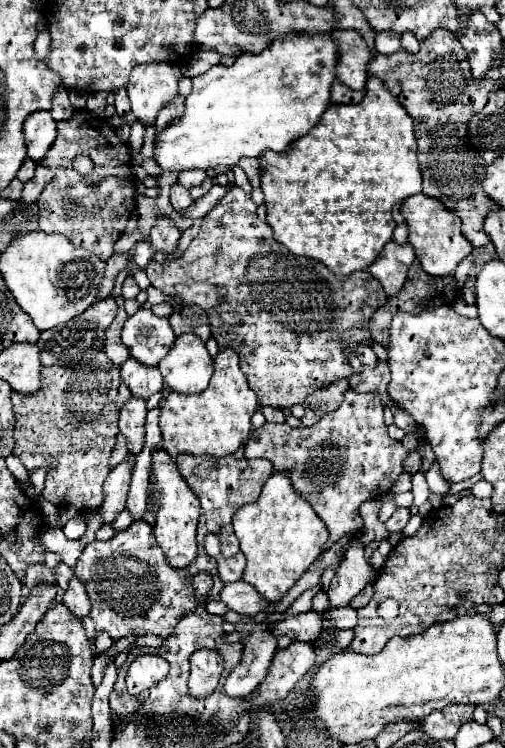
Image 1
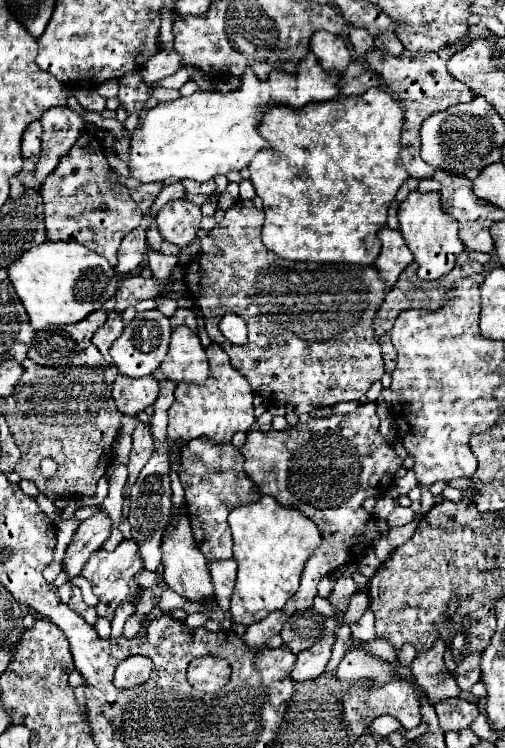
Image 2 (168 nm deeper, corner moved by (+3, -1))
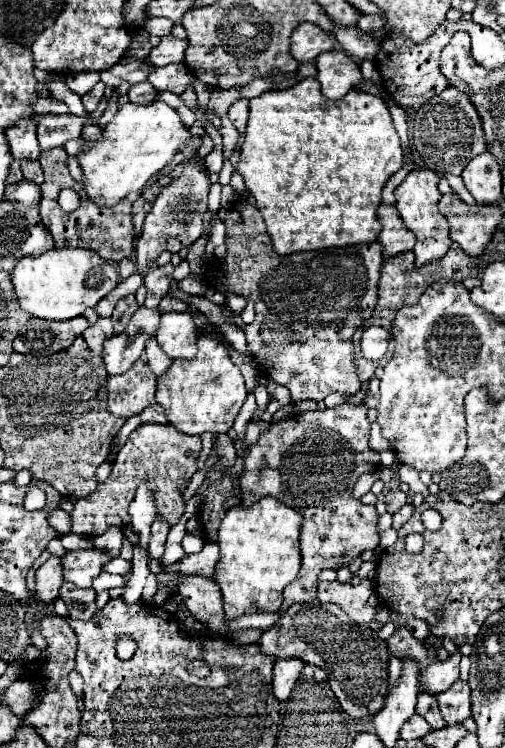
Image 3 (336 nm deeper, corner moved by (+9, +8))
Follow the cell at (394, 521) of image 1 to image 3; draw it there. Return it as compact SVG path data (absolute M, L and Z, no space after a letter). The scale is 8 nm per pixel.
M390 491L390 493L386 495L384 501L386 501L386 509L388 509L388 513L394 515L400 507L406 505L408 497L406 497L406 493L402 493L402 491Z

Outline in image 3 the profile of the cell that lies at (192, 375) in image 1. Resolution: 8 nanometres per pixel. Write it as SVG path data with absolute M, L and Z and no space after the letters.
M188 311L162 313L162 323L156 341L170 359L184 359L184 361L194 359L196 339L198 339L198 329Z

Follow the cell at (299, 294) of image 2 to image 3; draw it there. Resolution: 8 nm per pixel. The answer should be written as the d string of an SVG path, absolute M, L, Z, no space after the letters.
M236 201L224 219L226 225L226 257L212 273L216 277L216 287L244 297L246 301L258 303L255 319L244 325L248 353L256 361L256 367L292 393L292 403L304 399L322 401L330 393L354 395L362 389L362 381L356 373L356 353L352 337L354 333L372 317L378 299L378 281L382 269L382 245L352 245L342 249L322 249L292 253L280 257L270 243L260 211L248 201Z

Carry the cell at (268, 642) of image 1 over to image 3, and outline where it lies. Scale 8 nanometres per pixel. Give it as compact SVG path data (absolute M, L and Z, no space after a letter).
M342 403L336 407L328 407L324 411L308 411L296 413L284 421L272 423L270 429L262 431L258 441L246 445L244 441L244 471L240 473L240 487L242 487L242 503L254 505L262 497L280 499L284 505L294 507L302 517L300 529L300 551L302 551L302 567L298 577L284 589L284 599L288 603L306 603L316 599L316 585L318 573L322 569L340 569L348 565L354 557L358 557L366 549L376 549L378 545L378 513L376 507L364 505L352 497L352 489L360 475L374 473L380 467L380 455L370 449L370 421L366 417L368 407L364 403L352 405Z

